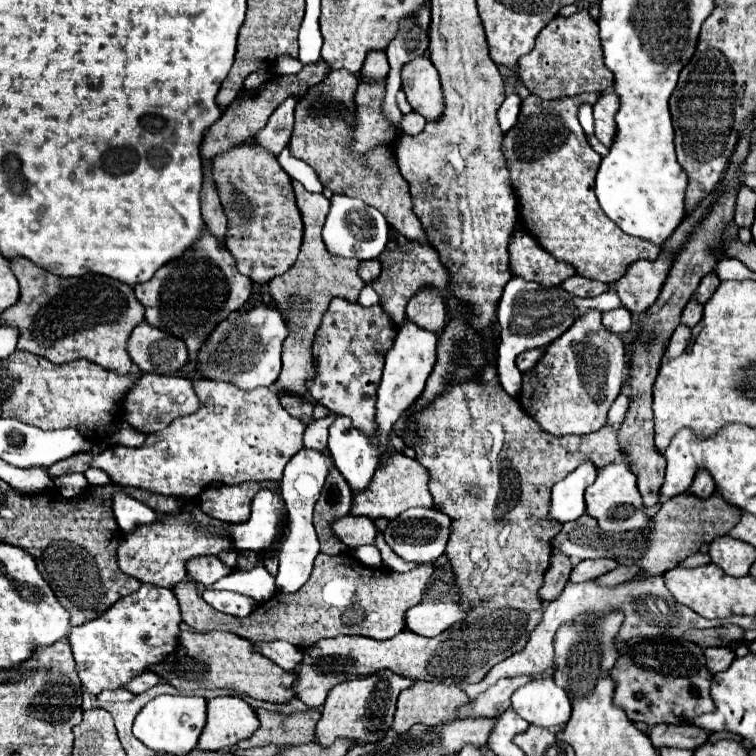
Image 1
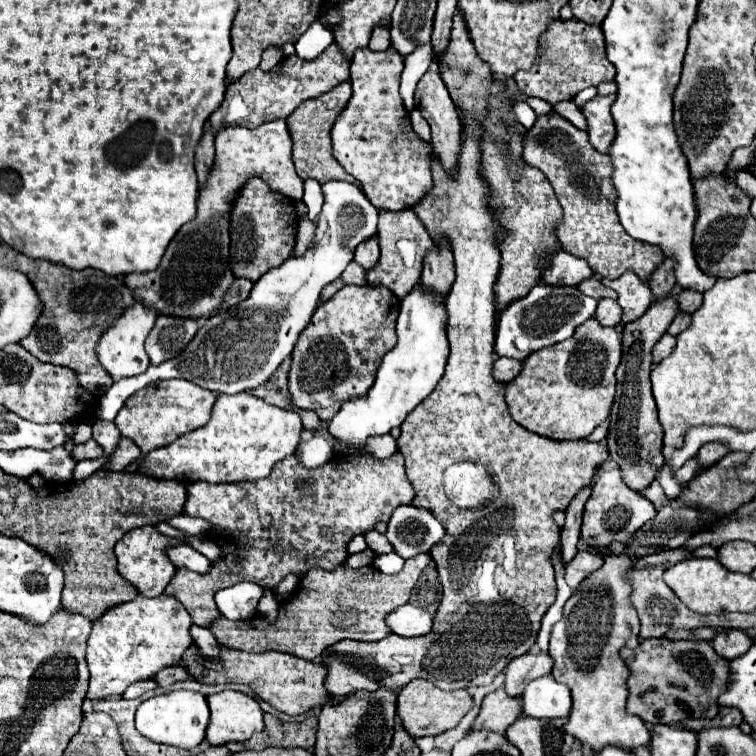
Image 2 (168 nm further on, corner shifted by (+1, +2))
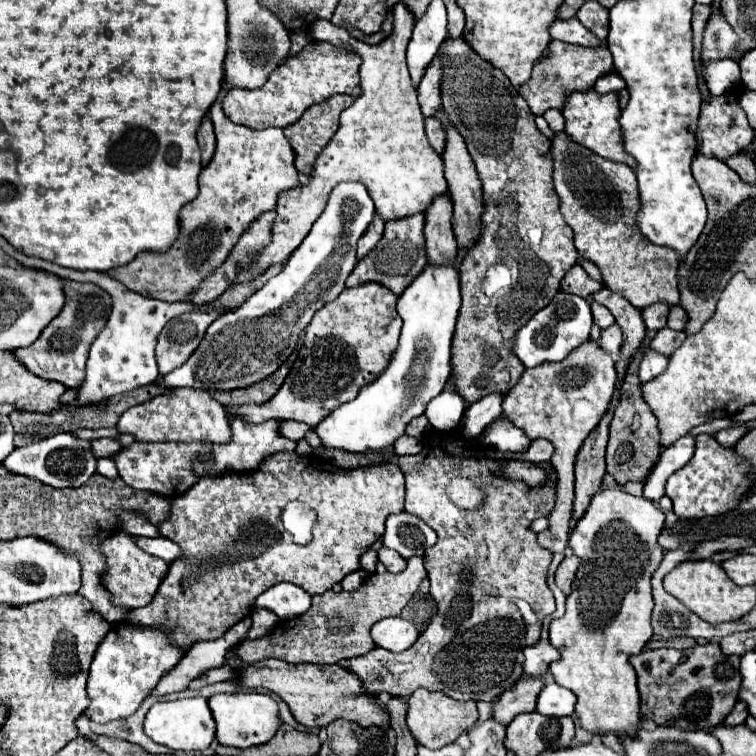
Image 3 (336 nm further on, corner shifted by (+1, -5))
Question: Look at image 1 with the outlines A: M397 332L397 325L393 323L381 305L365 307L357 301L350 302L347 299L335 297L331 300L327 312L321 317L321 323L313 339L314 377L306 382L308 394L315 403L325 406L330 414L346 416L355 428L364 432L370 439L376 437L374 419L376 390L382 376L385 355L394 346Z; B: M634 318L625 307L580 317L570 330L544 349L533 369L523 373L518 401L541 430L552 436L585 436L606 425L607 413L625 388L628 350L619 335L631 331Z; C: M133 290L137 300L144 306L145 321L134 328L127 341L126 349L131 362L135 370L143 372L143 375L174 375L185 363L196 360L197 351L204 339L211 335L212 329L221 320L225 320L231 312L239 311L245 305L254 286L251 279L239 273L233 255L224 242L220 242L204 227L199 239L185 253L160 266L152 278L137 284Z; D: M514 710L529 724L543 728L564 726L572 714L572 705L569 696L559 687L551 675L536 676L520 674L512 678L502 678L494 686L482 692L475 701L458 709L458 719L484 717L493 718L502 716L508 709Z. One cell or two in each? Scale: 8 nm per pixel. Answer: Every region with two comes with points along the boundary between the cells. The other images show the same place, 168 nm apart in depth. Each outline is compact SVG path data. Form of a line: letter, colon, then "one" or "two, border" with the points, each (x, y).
A: one
B: two, border (602, 313), (601, 322), (610, 331), (618, 335)
C: two, border (145, 321), (179, 337), (186, 345), (188, 360)
D: two, border (537, 676), (521, 685), (512, 694), (510, 698), (511, 707)

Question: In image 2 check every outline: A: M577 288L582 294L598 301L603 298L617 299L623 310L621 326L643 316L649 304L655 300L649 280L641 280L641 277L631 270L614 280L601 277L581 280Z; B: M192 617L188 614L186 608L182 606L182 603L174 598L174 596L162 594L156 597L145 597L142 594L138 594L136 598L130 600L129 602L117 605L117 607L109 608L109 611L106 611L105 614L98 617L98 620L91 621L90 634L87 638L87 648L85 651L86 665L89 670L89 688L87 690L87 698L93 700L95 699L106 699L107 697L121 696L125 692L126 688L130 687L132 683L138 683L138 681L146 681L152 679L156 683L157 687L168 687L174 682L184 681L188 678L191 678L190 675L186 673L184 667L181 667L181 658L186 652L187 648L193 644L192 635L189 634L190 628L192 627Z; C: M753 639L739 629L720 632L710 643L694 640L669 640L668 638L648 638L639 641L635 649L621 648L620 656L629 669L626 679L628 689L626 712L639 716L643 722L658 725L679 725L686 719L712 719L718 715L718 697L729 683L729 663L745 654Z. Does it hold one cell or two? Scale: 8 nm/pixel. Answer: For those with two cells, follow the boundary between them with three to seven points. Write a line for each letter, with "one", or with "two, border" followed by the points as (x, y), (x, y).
A: two, border (598, 278), (615, 293), (617, 298)
B: two, border (179, 664), (164, 667), (152, 678)
C: two, border (710, 643), (710, 646), (729, 662)

